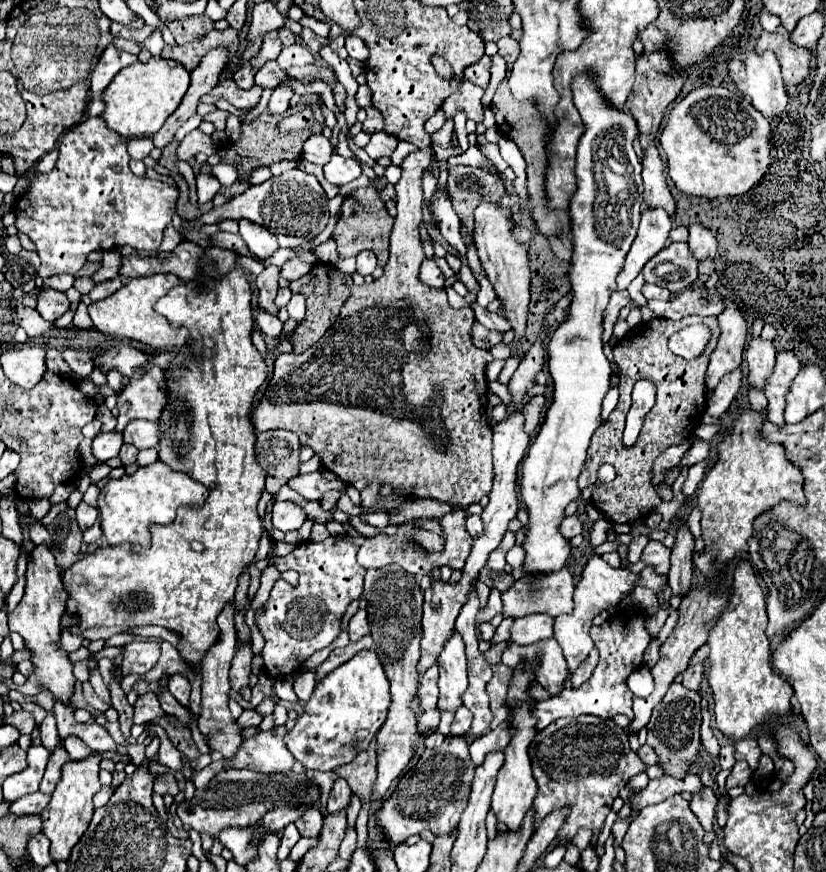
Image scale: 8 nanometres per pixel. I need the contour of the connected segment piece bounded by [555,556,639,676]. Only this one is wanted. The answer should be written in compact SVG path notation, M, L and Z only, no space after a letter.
M593 556L583 574L581 580L575 588L575 610L571 616L557 616L555 618L555 640L559 642L559 646L563 648L567 666L569 666L569 676L571 672L575 672L575 668L589 656L589 652L595 648L591 636L589 636L589 628L593 626L593 618L603 612L609 610L613 606L617 606L625 596L629 596L635 586L639 582L639 574L627 570L627 568L611 568L607 562L601 560L601 556Z

